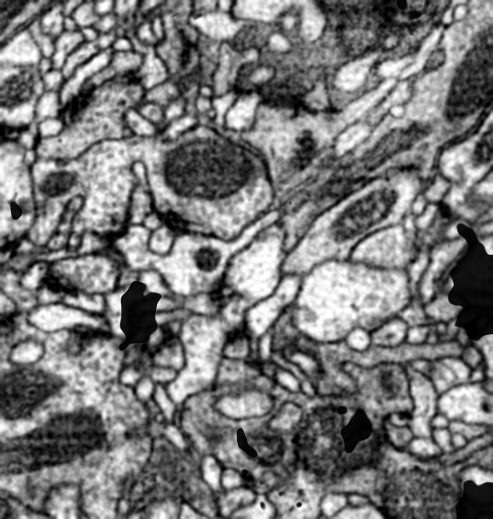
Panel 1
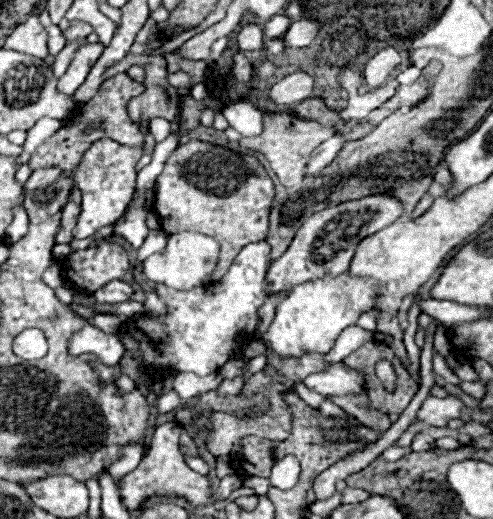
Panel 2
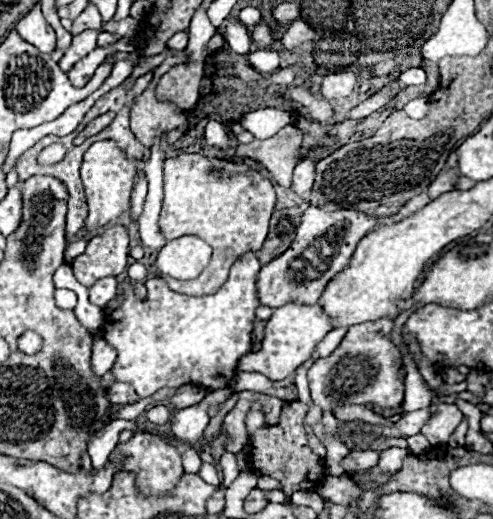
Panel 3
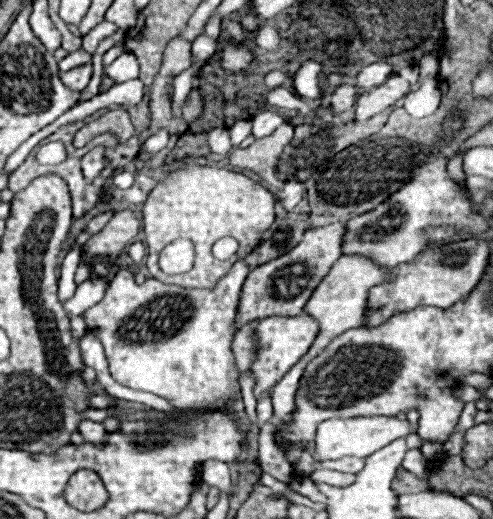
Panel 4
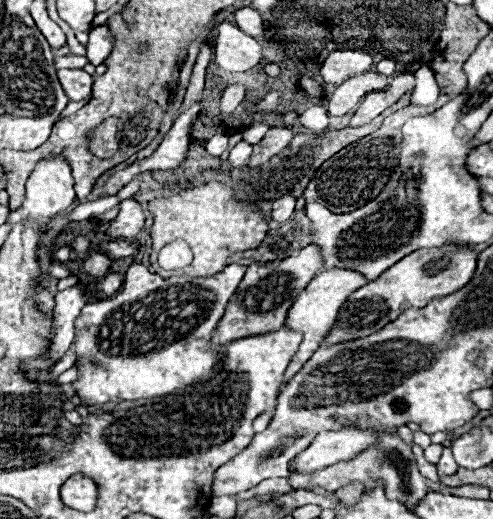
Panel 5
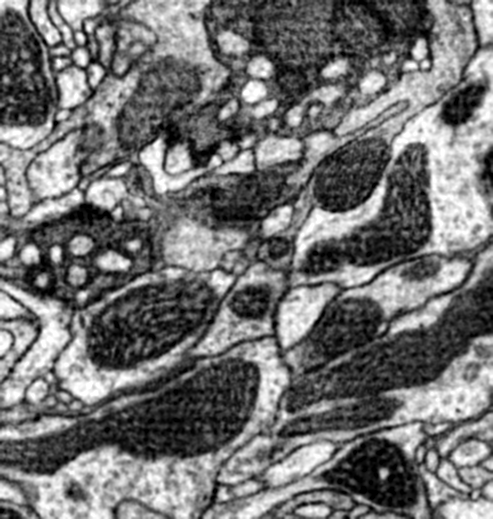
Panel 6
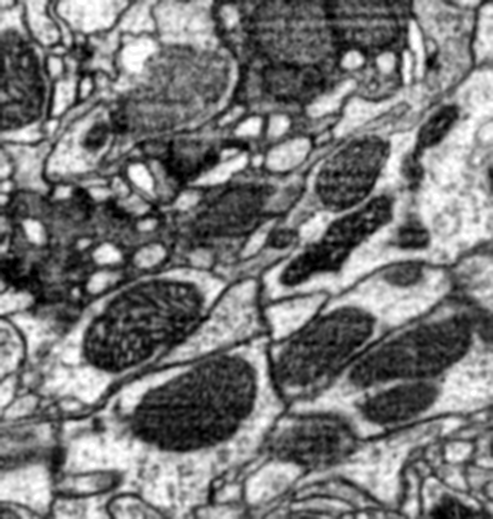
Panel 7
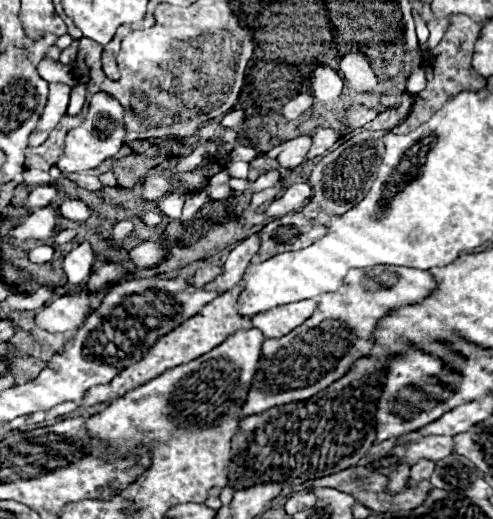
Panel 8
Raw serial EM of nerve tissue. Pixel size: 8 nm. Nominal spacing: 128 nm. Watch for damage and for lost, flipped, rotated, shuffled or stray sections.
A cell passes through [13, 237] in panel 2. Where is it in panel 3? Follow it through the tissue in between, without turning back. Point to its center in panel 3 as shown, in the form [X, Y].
[8, 216]

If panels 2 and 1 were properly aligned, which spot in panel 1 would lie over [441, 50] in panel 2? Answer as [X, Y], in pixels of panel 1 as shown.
[441, 50]

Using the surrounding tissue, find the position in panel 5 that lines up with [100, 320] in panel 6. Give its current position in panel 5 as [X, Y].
[100, 320]

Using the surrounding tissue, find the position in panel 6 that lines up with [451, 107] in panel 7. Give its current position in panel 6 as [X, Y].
[451, 107]

